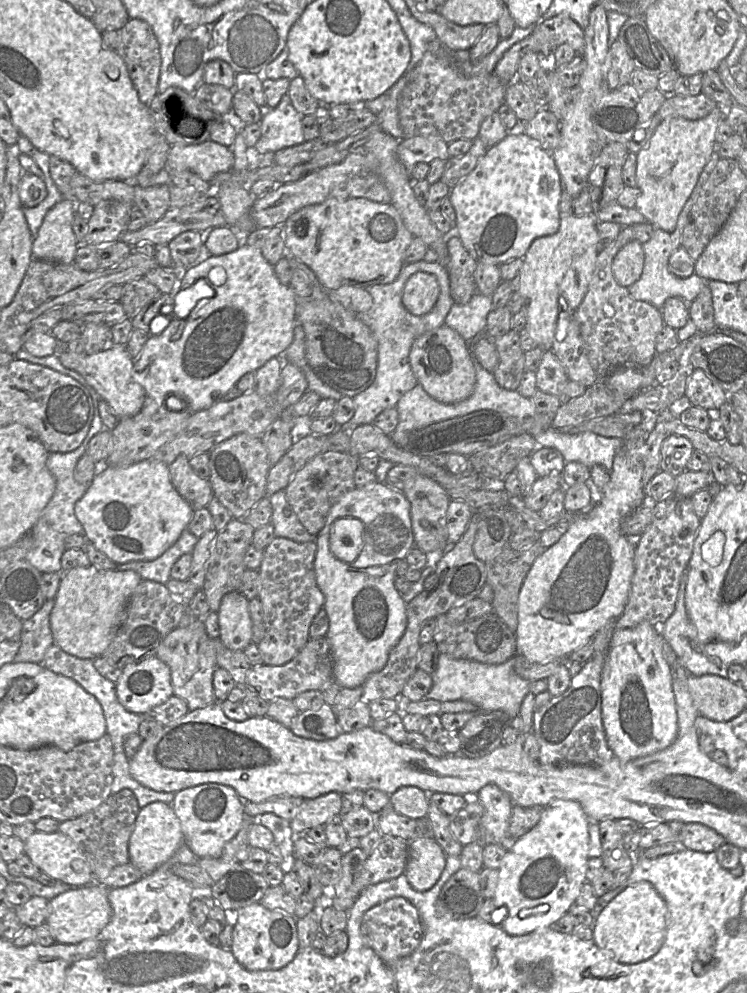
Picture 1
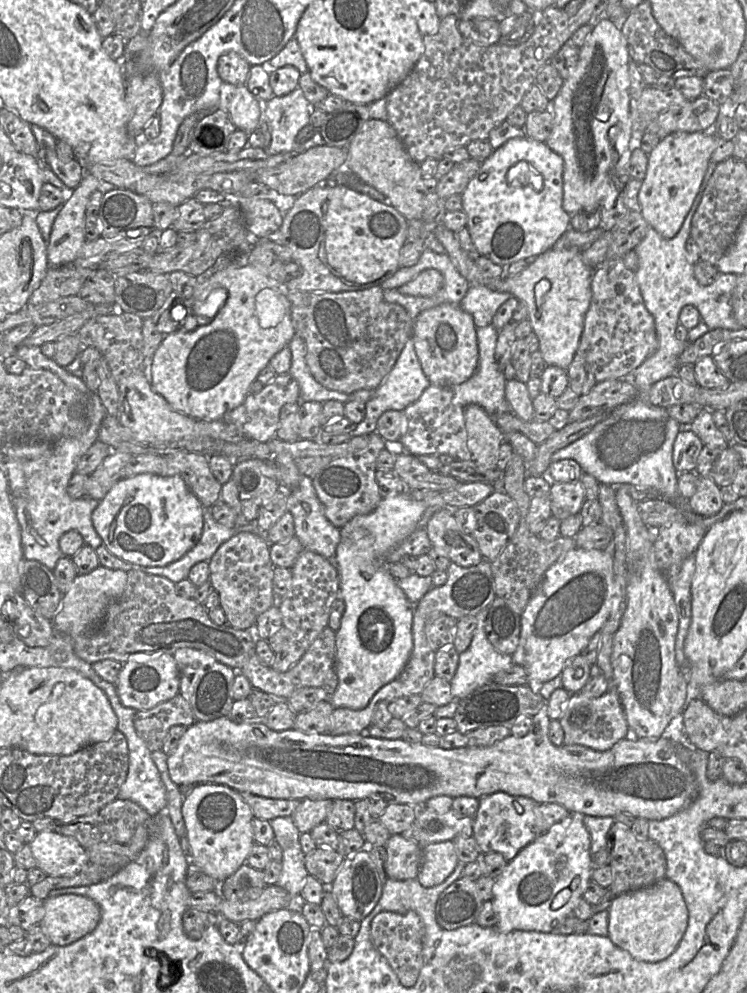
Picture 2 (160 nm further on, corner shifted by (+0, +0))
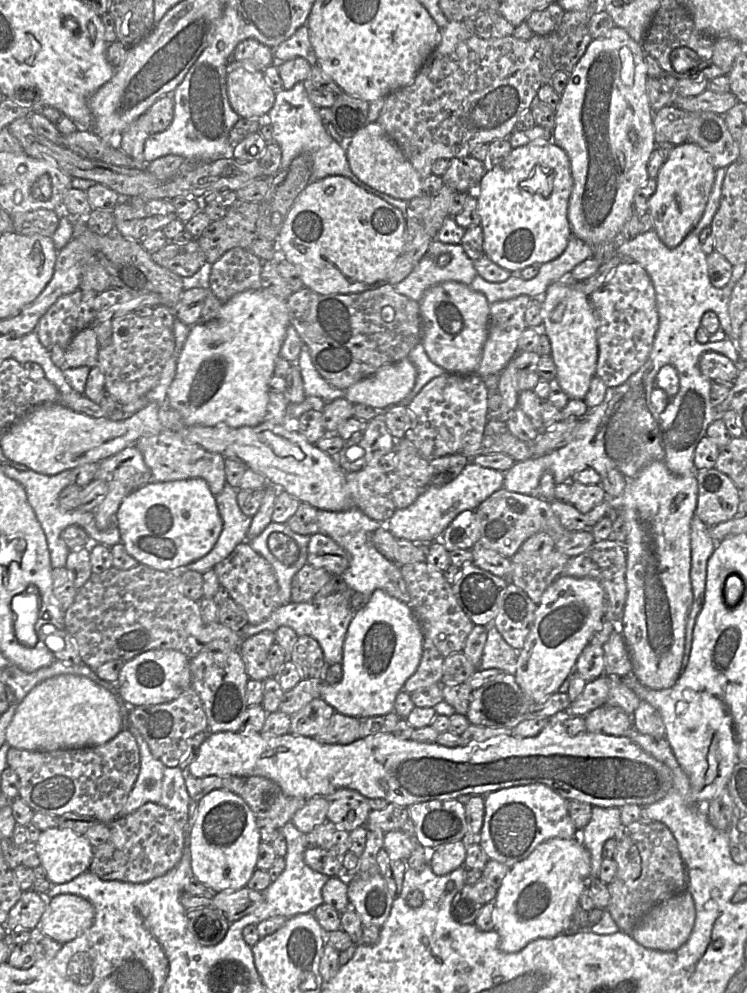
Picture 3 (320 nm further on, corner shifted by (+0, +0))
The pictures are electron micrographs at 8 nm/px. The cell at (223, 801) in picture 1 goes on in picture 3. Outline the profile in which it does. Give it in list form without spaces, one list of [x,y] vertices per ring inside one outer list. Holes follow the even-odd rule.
[[[213,790],[197,804],[197,815],[189,838],[192,874],[213,893],[246,887],[257,869],[262,842],[257,817],[240,796],[227,790]]]

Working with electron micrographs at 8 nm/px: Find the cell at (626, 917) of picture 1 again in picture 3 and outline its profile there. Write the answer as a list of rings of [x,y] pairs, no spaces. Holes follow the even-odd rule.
[[[685,890],[653,907],[631,931],[632,938],[643,947],[659,952],[672,952],[681,948],[694,928],[696,910],[691,893]]]

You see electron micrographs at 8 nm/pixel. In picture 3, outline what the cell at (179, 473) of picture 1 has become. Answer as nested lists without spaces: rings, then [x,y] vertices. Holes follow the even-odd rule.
[[[164,429],[154,435],[146,435],[127,447],[137,447],[152,472],[152,482],[168,482],[193,478],[204,479],[213,495],[218,495],[226,485],[225,457],[209,452],[197,444],[190,443],[180,434]]]

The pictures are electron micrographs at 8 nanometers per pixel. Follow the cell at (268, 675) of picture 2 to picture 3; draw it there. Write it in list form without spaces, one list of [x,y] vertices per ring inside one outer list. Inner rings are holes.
[[[269,630],[261,631],[243,641],[240,654],[249,678],[264,681],[272,676],[268,663],[268,653],[274,643],[274,632]]]

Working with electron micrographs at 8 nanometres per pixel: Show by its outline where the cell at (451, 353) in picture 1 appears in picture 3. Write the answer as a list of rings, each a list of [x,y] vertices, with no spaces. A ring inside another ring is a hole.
[[[446,281],[429,288],[420,301],[422,340],[430,360],[447,373],[473,374],[488,337],[490,303],[470,285]]]

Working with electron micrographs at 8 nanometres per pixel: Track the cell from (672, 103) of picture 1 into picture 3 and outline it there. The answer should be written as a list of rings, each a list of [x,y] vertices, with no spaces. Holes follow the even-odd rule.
[[[666,106],[653,113],[656,143],[669,142],[676,145],[687,142],[692,115],[675,106]]]

